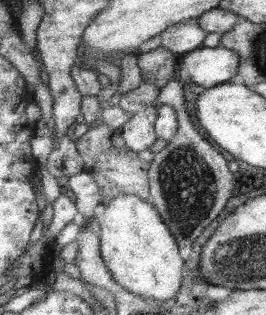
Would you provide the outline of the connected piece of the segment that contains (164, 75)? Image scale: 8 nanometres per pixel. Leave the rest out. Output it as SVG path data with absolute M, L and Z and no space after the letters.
M159 46L137 56L142 82L155 84L163 89L175 77L177 57L173 51Z

